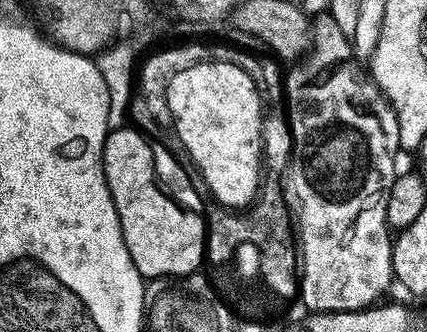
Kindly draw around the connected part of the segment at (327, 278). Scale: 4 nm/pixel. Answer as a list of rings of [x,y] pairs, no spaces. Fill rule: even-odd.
[[[351,67],[337,68],[320,83],[306,83],[301,76],[288,74],[285,79],[285,110],[287,122],[291,125],[291,153],[285,179],[289,184],[289,203],[297,224],[301,299],[303,297],[306,310],[311,313],[362,311],[382,300],[387,286],[392,286],[392,243],[349,245],[335,243],[335,239],[339,239],[339,231],[347,231],[347,223],[355,219],[359,207],[367,207],[383,187],[393,185],[397,174],[395,154],[401,151],[395,110],[370,78],[361,79]]]

